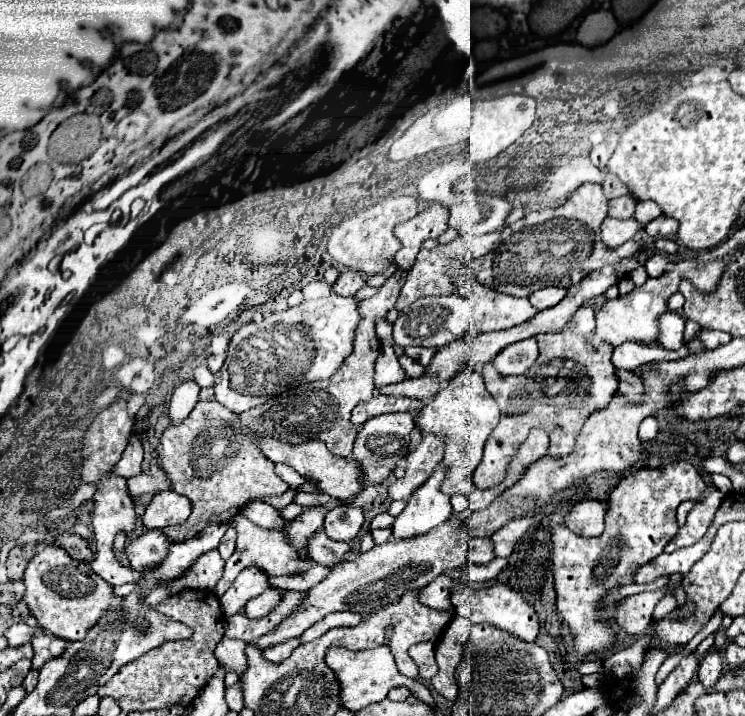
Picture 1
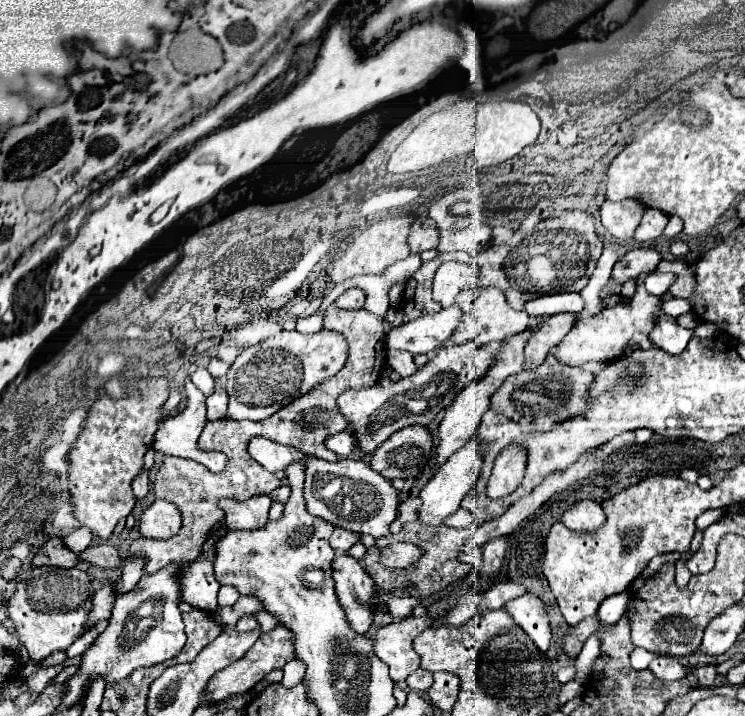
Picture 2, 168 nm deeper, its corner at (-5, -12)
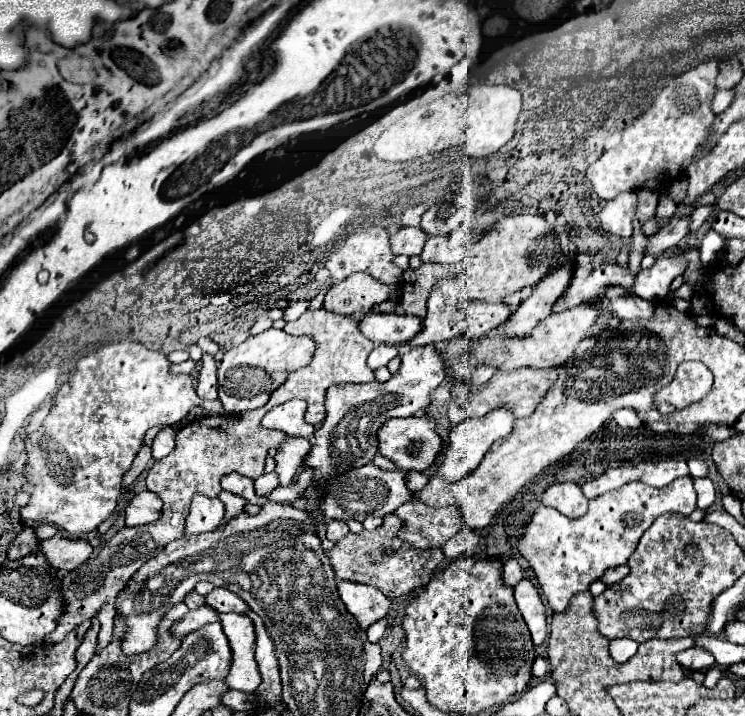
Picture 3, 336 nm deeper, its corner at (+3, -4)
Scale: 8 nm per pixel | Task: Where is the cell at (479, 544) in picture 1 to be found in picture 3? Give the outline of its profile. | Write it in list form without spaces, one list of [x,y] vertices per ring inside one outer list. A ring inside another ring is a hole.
[[[411,498],[395,512],[405,524],[397,532],[397,538],[405,540],[417,550],[441,548],[457,532],[465,528],[461,510],[457,506],[433,508],[423,504],[419,498]]]

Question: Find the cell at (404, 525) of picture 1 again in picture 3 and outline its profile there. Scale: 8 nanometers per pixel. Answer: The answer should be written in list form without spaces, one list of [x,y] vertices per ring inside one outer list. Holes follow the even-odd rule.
[[[499,408],[499,410],[491,410],[483,418],[467,418],[461,424],[453,426],[451,434],[449,434],[449,446],[441,458],[439,468],[437,468],[437,476],[441,476],[443,480],[447,480],[451,484],[461,480],[469,470],[479,466],[479,462],[483,460],[483,456],[487,454],[487,450],[491,448],[491,444],[495,440],[499,440],[511,432],[513,420],[515,420],[515,416],[507,408]]]

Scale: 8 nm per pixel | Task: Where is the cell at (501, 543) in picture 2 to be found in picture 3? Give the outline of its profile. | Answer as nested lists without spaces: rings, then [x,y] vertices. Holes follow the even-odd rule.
[[[463,528],[453,540],[443,544],[443,554],[447,560],[459,560],[467,556],[477,556],[481,548],[481,534],[469,528]]]

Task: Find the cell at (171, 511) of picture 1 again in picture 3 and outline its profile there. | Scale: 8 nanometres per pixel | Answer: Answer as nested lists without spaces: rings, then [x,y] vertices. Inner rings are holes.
[[[149,490],[139,492],[125,508],[125,524],[127,526],[153,524],[161,518],[161,510],[163,510],[163,502],[157,494]]]

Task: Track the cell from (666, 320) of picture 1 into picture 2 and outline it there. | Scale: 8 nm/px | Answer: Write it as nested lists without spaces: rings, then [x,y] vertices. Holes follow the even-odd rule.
[[[663,310],[657,314],[655,326],[649,332],[651,342],[655,342],[659,348],[663,348],[669,354],[679,354],[685,350],[687,342],[691,340],[693,332],[689,329],[681,328],[675,318],[667,316]]]

